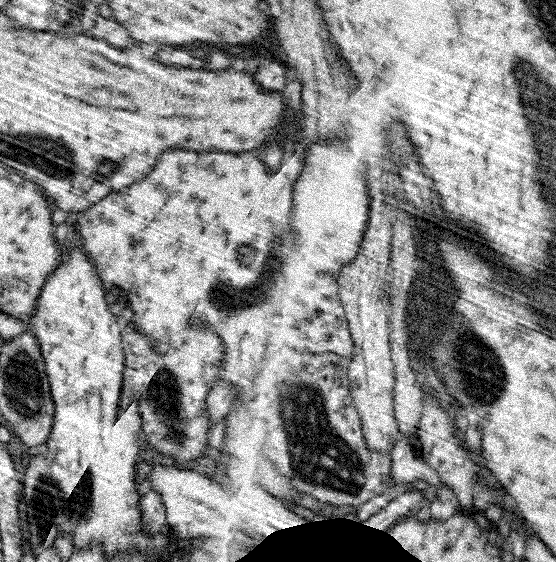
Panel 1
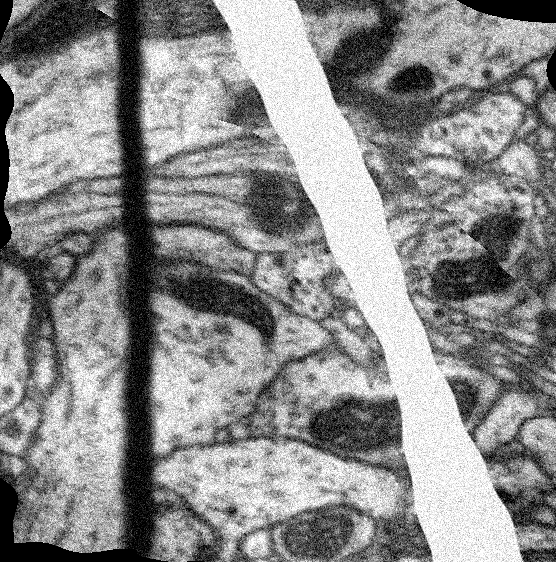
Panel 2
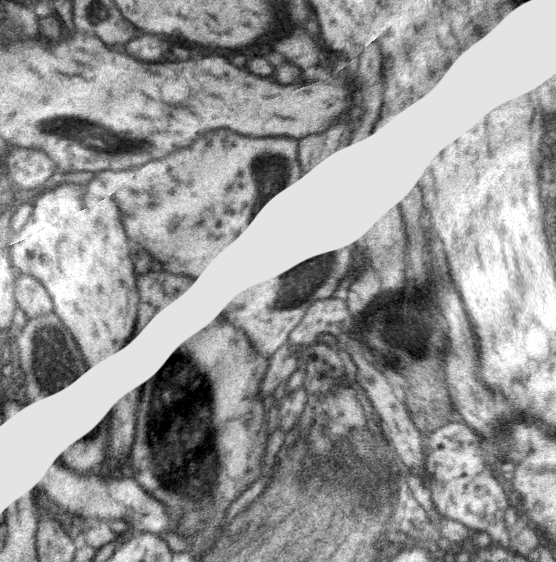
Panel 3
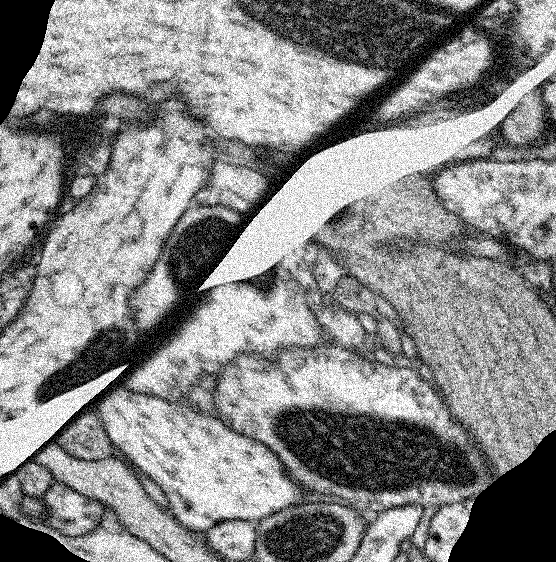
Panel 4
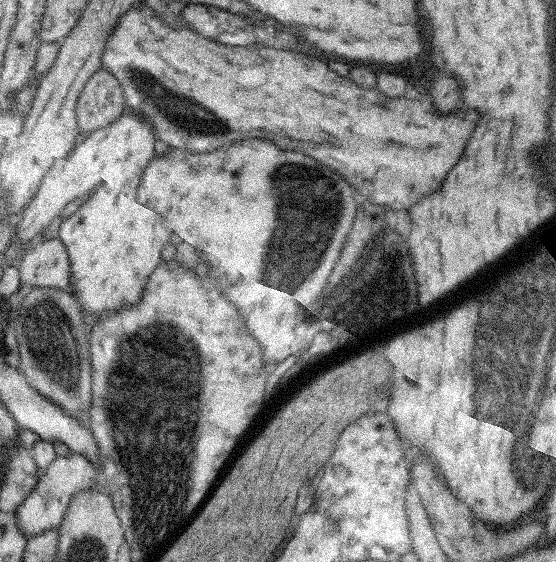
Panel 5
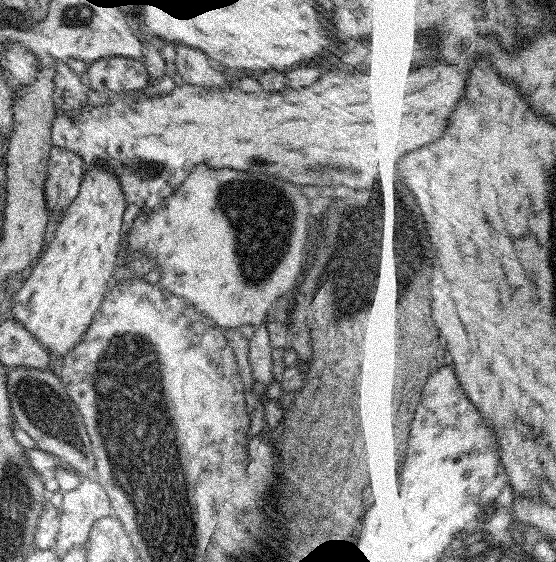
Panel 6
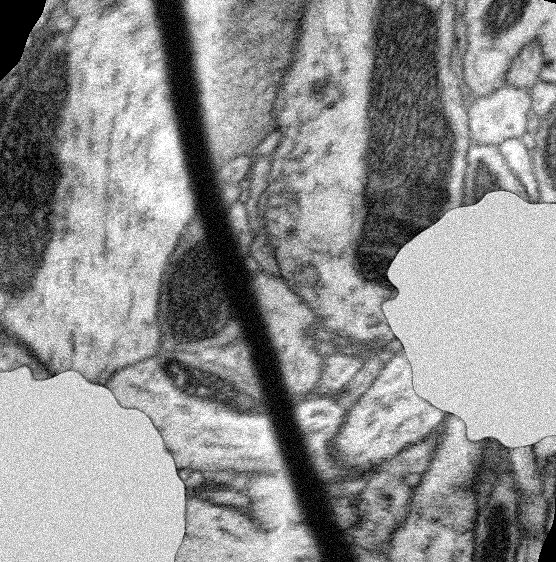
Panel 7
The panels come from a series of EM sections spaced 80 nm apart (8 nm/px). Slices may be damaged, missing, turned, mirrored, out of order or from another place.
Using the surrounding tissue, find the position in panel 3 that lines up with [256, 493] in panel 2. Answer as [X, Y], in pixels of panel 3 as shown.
[78, 284]

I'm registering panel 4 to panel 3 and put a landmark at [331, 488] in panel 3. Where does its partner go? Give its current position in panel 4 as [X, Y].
[471, 338]

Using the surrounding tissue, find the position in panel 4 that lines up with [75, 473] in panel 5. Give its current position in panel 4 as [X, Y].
[414, 545]

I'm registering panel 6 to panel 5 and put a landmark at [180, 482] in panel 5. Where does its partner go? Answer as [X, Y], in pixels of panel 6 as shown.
[175, 487]

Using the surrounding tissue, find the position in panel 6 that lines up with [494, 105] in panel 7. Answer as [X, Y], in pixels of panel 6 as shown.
[94, 515]

